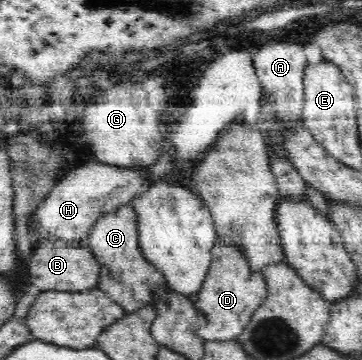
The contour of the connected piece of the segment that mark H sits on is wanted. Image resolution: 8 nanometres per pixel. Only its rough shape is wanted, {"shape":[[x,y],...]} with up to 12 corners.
{"shape":[[87,164],[35,212],[43,237],[84,242],[100,216],[141,194],[151,170]]}

